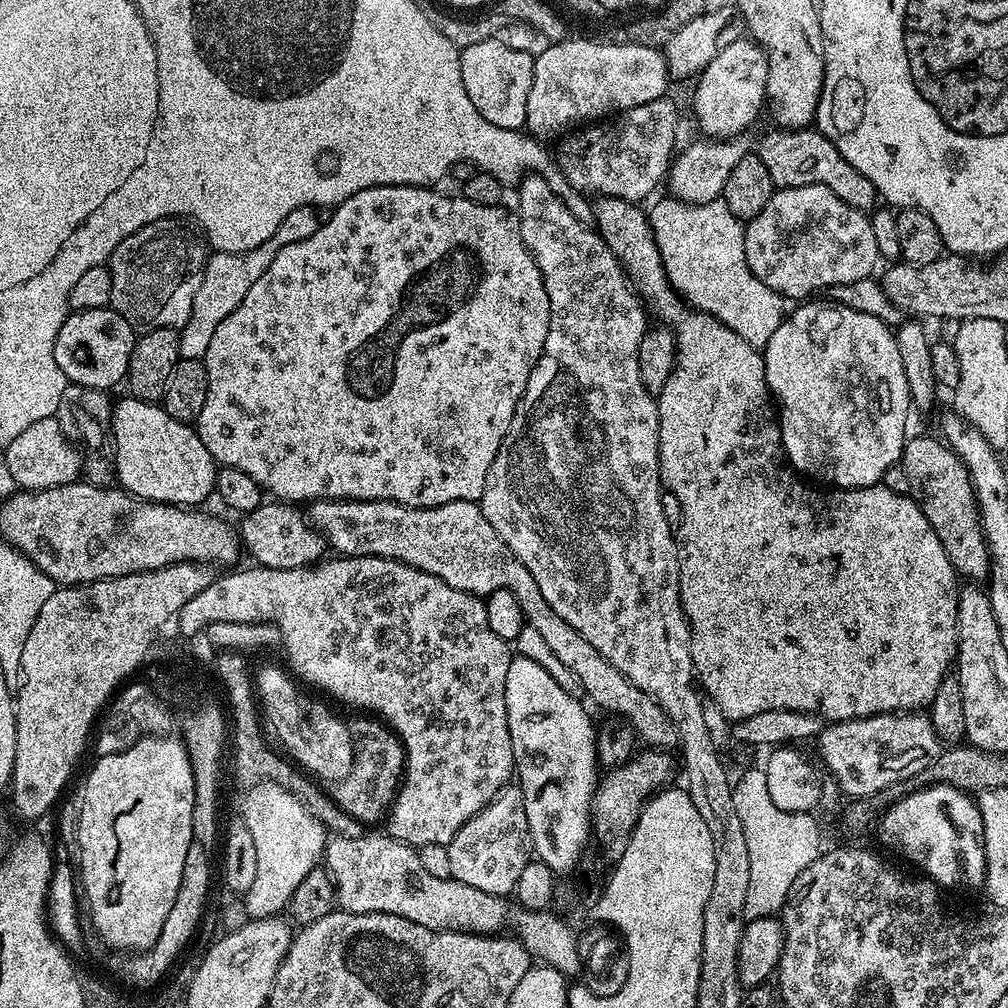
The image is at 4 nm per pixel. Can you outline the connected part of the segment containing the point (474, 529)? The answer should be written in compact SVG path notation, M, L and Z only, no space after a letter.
M313 500L307 508L307 523L324 537L327 547L340 556L381 556L400 560L411 568L442 578L442 582L454 586L454 590L468 592L471 596L486 598L494 590L510 590L510 594L518 598L518 606L522 606L527 627L538 630L553 654L573 672L574 678L578 678L585 697L588 695L602 711L608 712L604 714L629 724L637 737L648 743L645 745L649 749L677 747L676 727L666 710L662 710L646 690L638 690L618 666L606 662L570 622L554 614L550 602L542 598L542 590L538 590L538 582L534 582L530 570L522 566L494 526L486 522L486 514L482 514L477 501L459 500L433 508L407 508L393 500Z

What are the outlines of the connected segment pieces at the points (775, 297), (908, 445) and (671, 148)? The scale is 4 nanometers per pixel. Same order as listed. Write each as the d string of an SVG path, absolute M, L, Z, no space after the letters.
M675 198L660 200L653 208L647 209L648 221L666 270L666 278L672 289L680 295L685 304L697 312L709 312L718 322L730 326L734 334L746 338L750 346L763 349L774 338L774 330L783 322L786 315L785 301L766 282L758 282L746 262L746 242L744 241L745 221L730 214L730 206L724 199L711 200L705 204L687 204Z
M933 436L905 439L899 467L909 478L910 495L920 505L922 514L926 514L926 522L934 526L934 534L938 534L938 542L942 542L942 550L946 550L946 558L950 558L957 577L968 582L980 582L985 579L989 562L988 541L984 539L980 525L976 491L964 463L943 439Z
M665 94L649 104L625 108L603 122L592 122L579 130L569 131L559 141L560 149L555 149L554 159L570 186L596 198L613 196L633 202L644 202L659 184L661 187L677 151L676 127L682 118L681 113L676 113L676 104L670 97Z

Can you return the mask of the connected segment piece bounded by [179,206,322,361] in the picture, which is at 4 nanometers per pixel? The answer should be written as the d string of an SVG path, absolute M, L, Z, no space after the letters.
M298 206L298 210L290 210L286 214L286 219L282 221L282 226L262 242L262 246L254 246L254 250L245 252L218 252L213 251L209 255L204 267L204 277L198 286L198 294L194 294L194 306L190 310L190 318L185 322L180 333L180 354L186 359L196 359L203 361L206 350L210 350L210 338L214 338L214 330L238 310L242 298L266 274L266 269L270 267L270 262L274 262L274 254L282 250L282 246L290 246L290 242L302 242L305 238L310 238L314 230L318 230L322 223L322 216L313 206Z

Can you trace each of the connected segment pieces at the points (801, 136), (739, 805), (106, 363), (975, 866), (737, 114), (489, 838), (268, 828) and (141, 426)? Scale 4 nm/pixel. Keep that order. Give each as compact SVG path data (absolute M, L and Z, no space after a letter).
M815 127L771 131L761 138L758 155L776 188L821 184L826 186L826 190L838 194L846 206L854 206L854 210L868 214L877 207L878 193L874 182L870 182L866 174L858 174L858 170L854 170L854 166L838 154L838 146L834 146L834 142L830 142L830 138L823 136Z
M763 767L748 768L732 785L732 801L738 810L746 834L746 851L750 854L750 886L746 890L744 914L748 920L776 916L794 886L794 878L822 855L820 828L812 812L787 812L774 806L770 790L766 790Z
M109 306L98 310L72 312L62 322L58 338L54 342L54 362L68 383L112 390L116 383L123 381L128 374L128 363L134 343L134 329L122 314Z
M934 784L914 793L908 793L900 800L889 803L879 817L880 840L892 852L897 852L904 860L909 860L916 868L921 868L923 875L941 889L977 888L984 882L984 827L982 814L975 799L962 789L952 785Z
M751 38L732 40L723 45L695 81L692 104L696 107L694 124L705 137L713 140L731 140L739 136L756 119L766 104L768 95L768 55Z
M509 786L485 806L481 812L474 814L458 834L447 844L450 854L450 874L452 879L458 882L466 882L466 886L475 886L477 890L486 890L486 894L498 894L508 896L515 893L518 877L528 865L533 855L532 839L530 838L530 826L526 822L526 806L524 795L519 786Z
M263 782L251 785L245 792L242 819L254 838L258 871L250 890L243 893L242 903L247 919L264 920L287 909L298 882L321 863L326 829L307 805L280 785Z
M116 400L112 409L110 443L114 449L114 476L119 487L140 500L152 500L156 504L200 506L204 499L216 491L218 465L210 450L202 446L202 438L192 424L184 424L178 418L170 418L163 406L147 400Z

